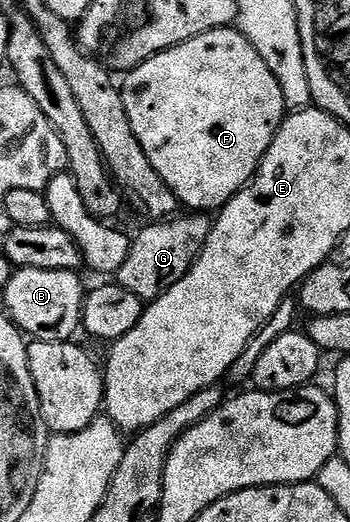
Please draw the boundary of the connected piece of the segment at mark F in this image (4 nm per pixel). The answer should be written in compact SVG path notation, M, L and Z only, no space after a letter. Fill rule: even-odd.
M234 26L205 32L188 42L177 44L175 48L156 54L138 65L137 68L125 73L123 80L126 81L121 81L120 91L124 98L124 110L128 110L128 122L132 122L132 134L136 134L144 154L148 154L148 162L152 162L152 166L156 166L156 174L160 174L160 178L164 178L164 182L168 182L168 186L176 194L179 205L186 207L187 204L190 207L187 209L198 214L210 214L215 210L221 210L240 189L250 183L250 179L254 177L254 173L262 164L268 146L272 146L279 128L282 127L283 120L288 115L284 94L280 94L280 82L276 82L276 78L272 78L272 70L268 70L264 58L260 58L260 54L256 54L252 42L248 42L248 38L244 38Z

